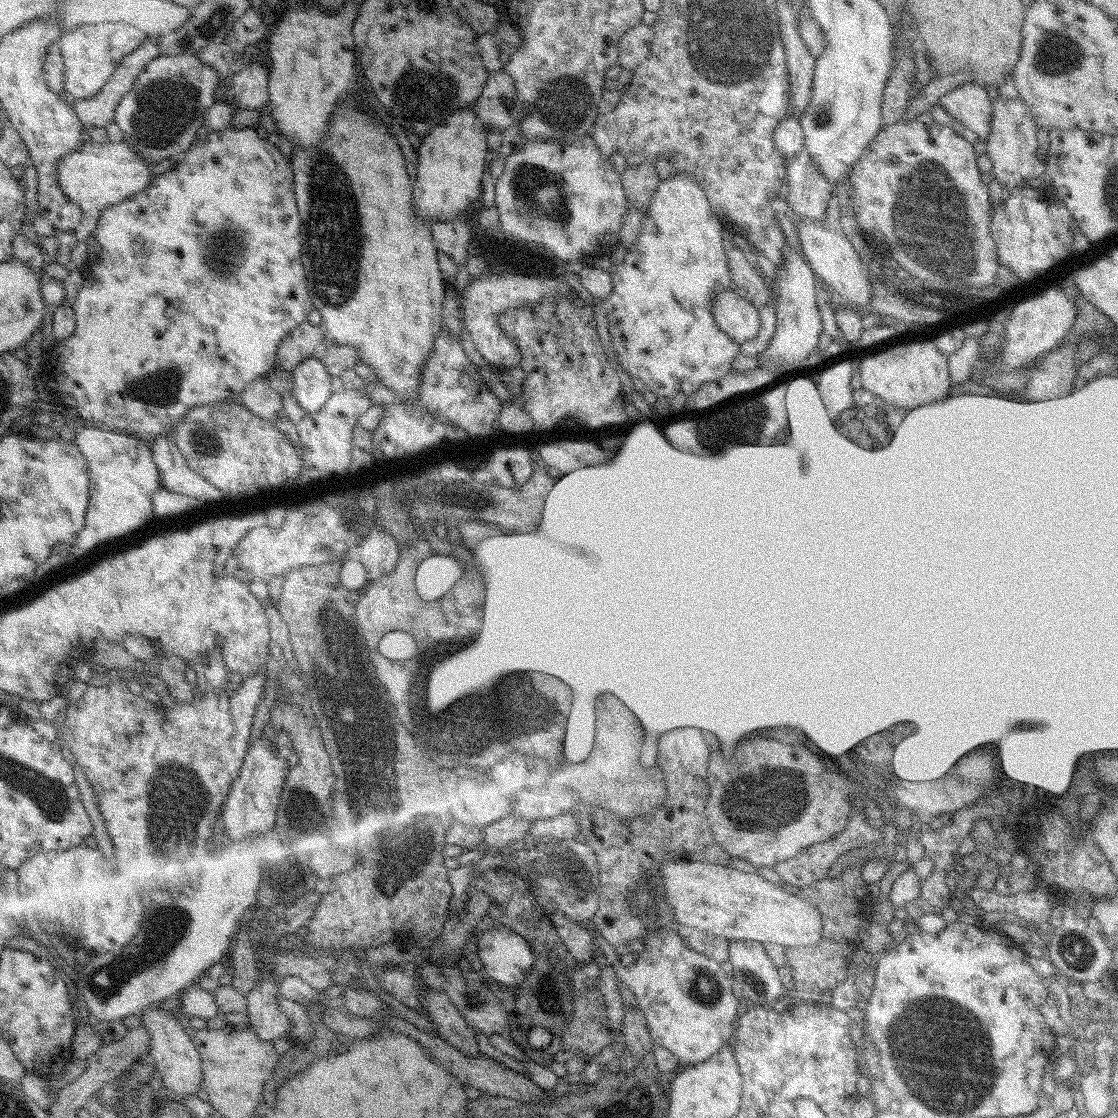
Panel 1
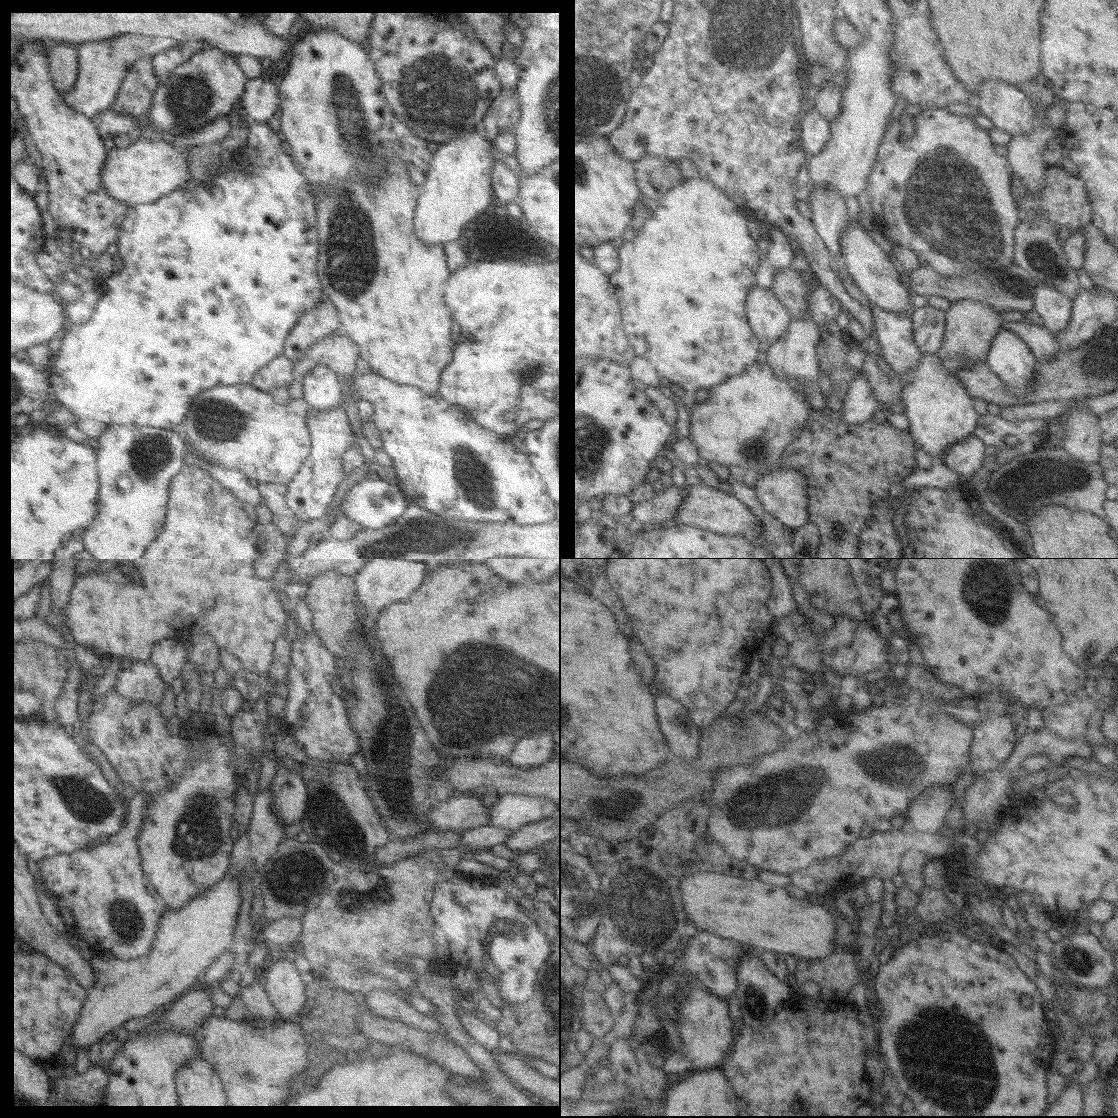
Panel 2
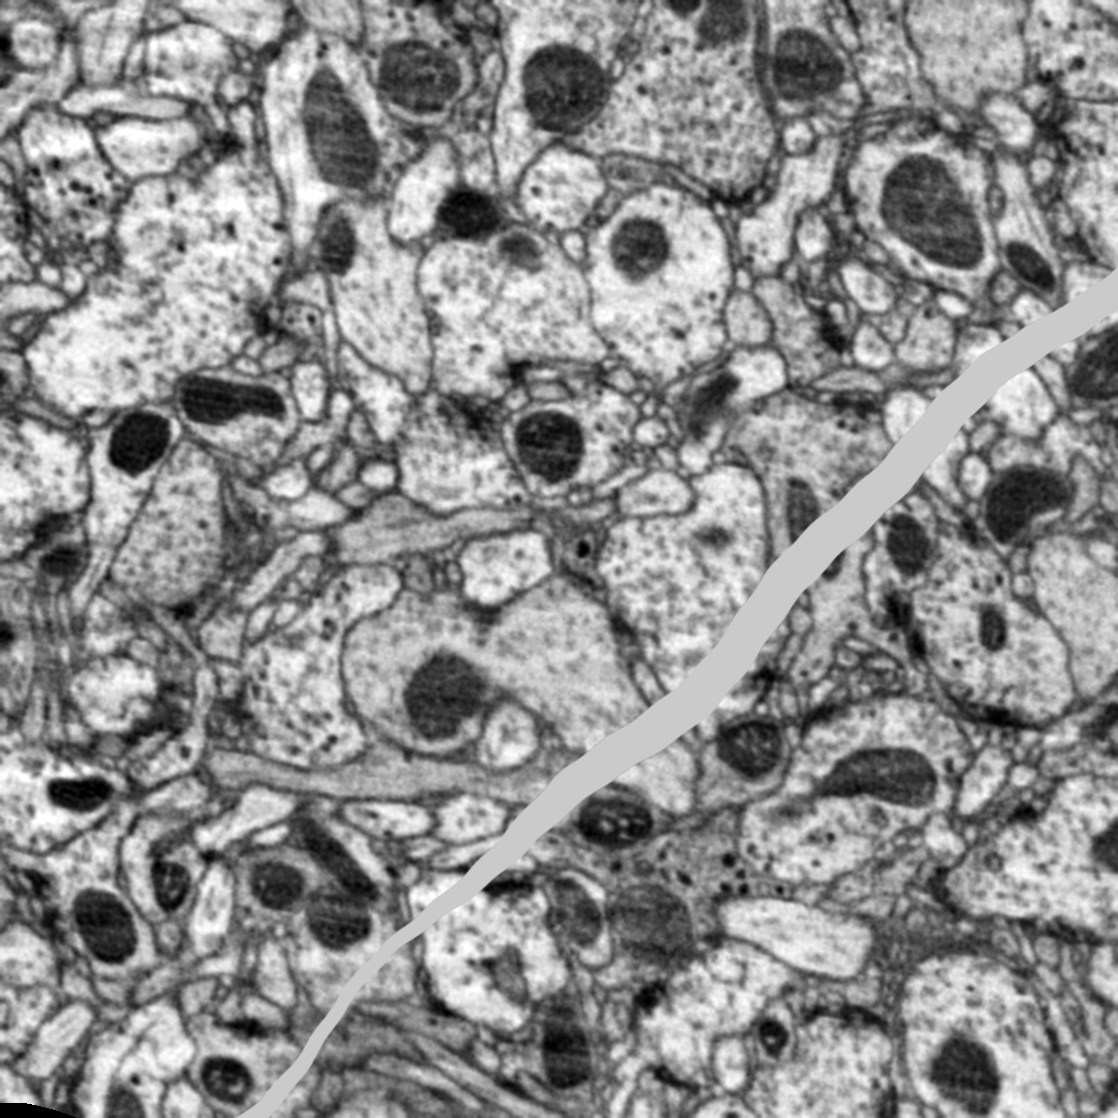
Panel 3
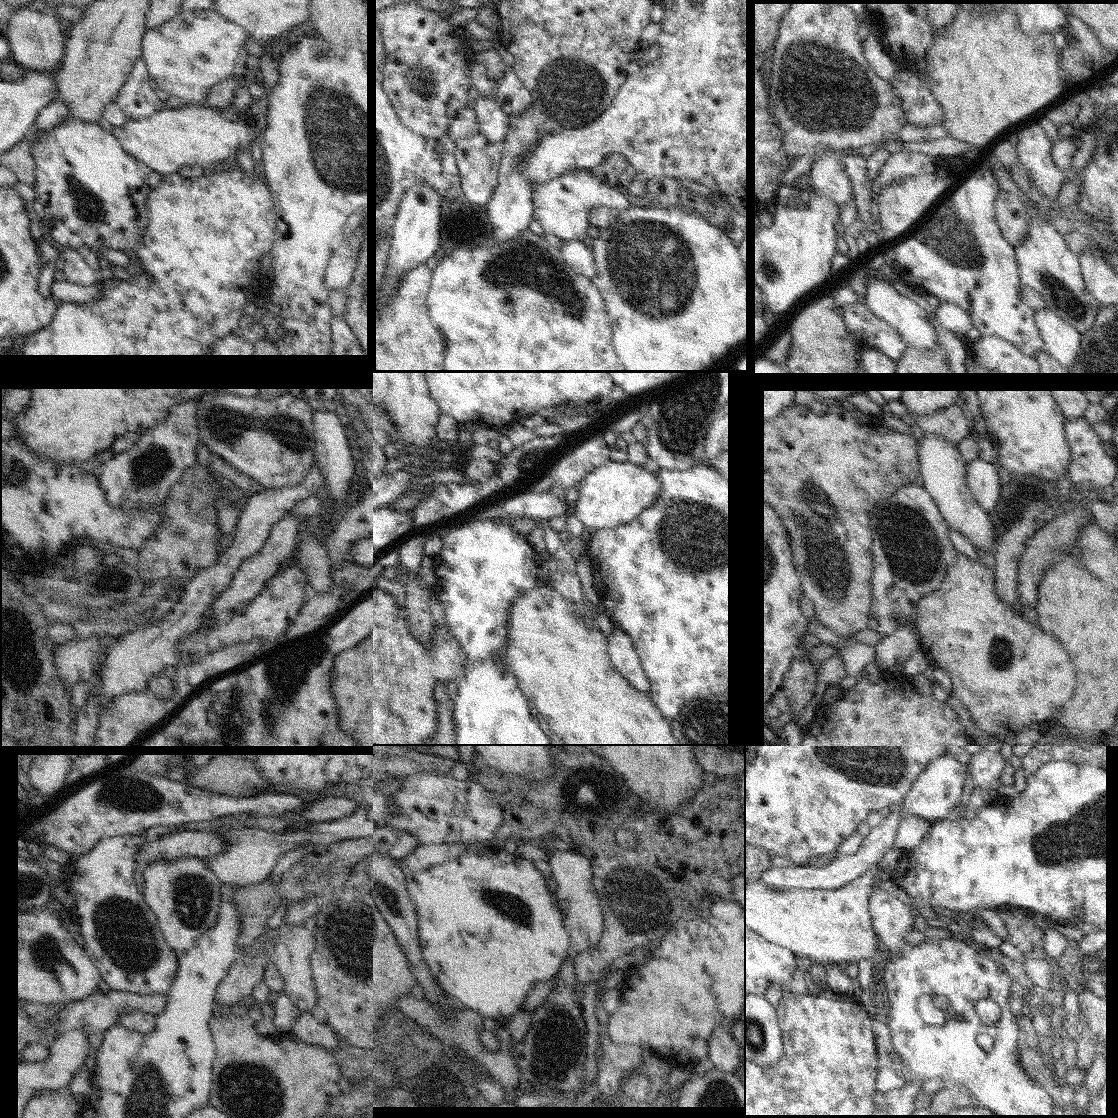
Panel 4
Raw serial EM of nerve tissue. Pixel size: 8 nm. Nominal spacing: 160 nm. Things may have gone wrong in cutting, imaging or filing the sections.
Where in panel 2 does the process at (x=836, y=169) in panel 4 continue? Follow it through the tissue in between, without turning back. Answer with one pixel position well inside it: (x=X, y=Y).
(x=815, y=131)

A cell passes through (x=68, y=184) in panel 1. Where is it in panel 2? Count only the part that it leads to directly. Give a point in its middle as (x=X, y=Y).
(x=138, y=175)

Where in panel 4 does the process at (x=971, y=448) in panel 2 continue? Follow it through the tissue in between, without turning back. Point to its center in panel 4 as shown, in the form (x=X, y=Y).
(x=983, y=479)

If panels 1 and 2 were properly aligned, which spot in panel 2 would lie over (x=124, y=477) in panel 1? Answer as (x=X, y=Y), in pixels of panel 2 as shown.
(x=133, y=462)

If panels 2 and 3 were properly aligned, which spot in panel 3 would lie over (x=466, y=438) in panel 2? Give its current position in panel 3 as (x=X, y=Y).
(x=449, y=419)

